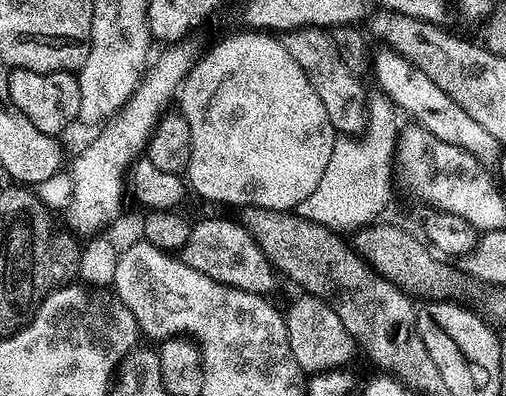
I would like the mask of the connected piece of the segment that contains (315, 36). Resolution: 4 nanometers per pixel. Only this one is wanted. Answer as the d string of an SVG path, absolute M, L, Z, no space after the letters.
M303 27L287 30L282 40L286 51L290 51L290 59L302 67L314 91L318 91L318 99L322 99L322 107L326 107L326 115L330 115L330 123L337 134L355 134L366 121L366 92L360 86L361 78L342 63L342 55L338 55L338 47L334 47L331 36L320 27Z

